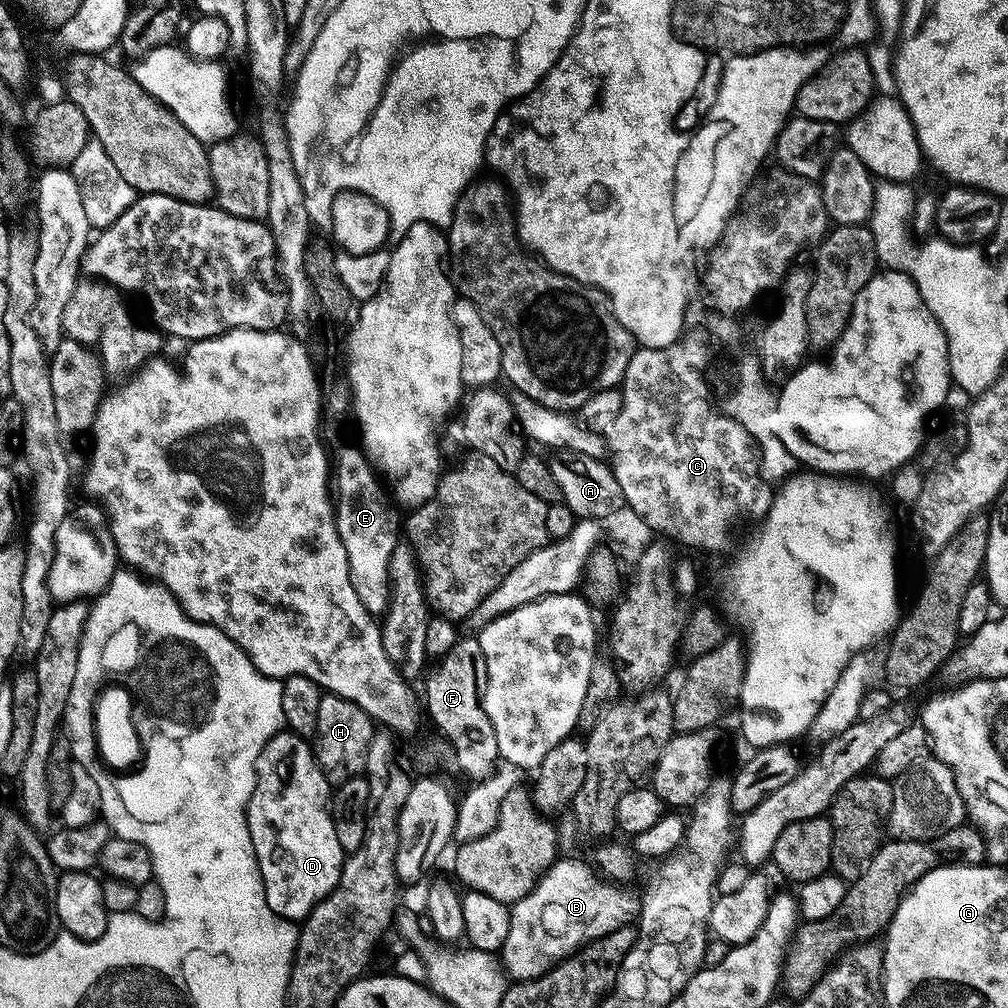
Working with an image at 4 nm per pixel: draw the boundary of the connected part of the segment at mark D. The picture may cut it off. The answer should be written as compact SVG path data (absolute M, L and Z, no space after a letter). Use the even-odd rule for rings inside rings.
M287 730L271 736L266 746L262 746L262 754L258 754L256 785L248 803L248 829L266 890L266 902L270 910L282 918L293 922L303 921L312 913L312 907L321 904L338 886L346 854L342 850L342 842L338 842L338 834L334 834L329 808L330 785L324 771L316 767L313 745L305 737ZM299 768L312 772L312 796L300 796L300 776L296 773Z

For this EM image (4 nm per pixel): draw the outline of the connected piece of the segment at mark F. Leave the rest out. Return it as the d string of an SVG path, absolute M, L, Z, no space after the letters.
M457 639L449 652L439 657L437 664L440 665L432 673L427 673L428 681L424 684L427 715L429 712L433 722L440 727L437 728L439 735L450 742L456 755L456 768L464 771L472 782L486 779L500 760L498 738L494 738L494 726L490 726L490 718L484 713L482 688L478 683L478 665L483 658L479 639Z

